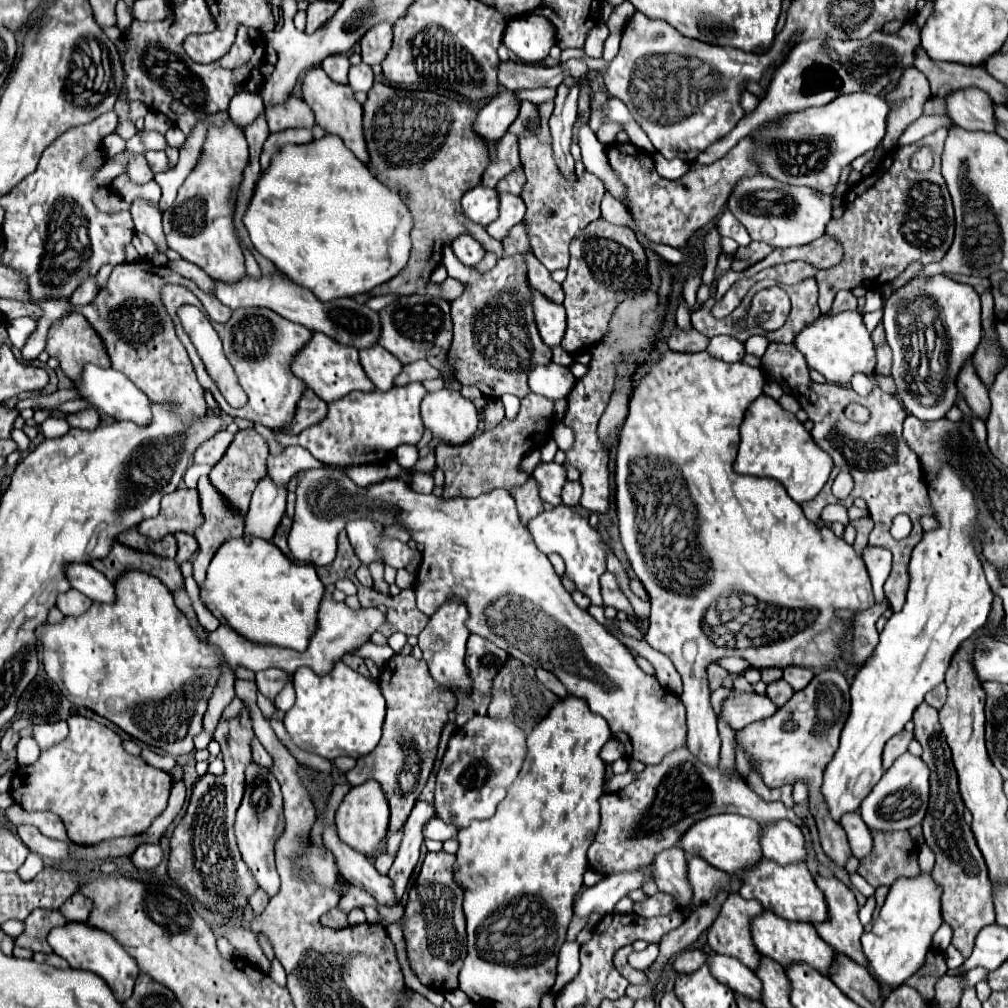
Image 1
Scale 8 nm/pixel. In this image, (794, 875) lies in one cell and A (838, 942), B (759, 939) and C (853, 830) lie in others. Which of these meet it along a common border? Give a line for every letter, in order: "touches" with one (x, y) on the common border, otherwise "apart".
A: touches (824, 901)
B: touches (787, 918)
C: apart

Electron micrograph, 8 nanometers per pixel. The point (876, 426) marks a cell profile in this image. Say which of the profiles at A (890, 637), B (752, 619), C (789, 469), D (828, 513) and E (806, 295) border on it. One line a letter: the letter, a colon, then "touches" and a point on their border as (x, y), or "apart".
A: touches (908, 573)
B: touches (804, 514)
C: touches (824, 450)
D: touches (822, 509)
E: touches (781, 342)

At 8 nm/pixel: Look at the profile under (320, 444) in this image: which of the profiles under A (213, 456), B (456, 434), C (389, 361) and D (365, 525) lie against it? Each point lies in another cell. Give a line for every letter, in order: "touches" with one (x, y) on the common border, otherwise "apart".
A: apart
B: touches (420, 411)
C: touches (383, 390)
D: apart

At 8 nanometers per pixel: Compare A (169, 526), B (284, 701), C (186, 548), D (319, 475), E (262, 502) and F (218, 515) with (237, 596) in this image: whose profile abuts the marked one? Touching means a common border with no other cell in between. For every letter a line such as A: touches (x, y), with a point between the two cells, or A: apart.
A: apart
B: apart
C: apart
D: touches (303, 561)
E: touches (257, 537)
F: touches (216, 552)

